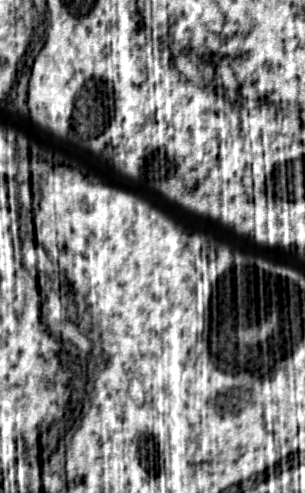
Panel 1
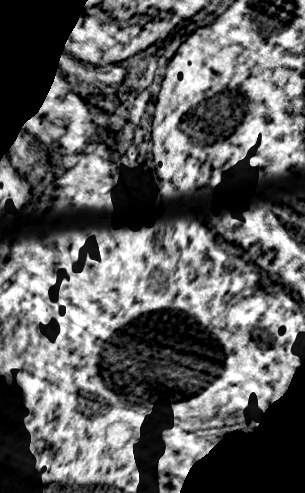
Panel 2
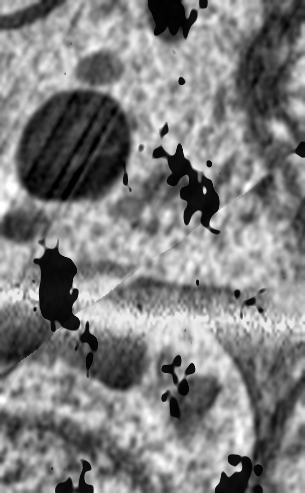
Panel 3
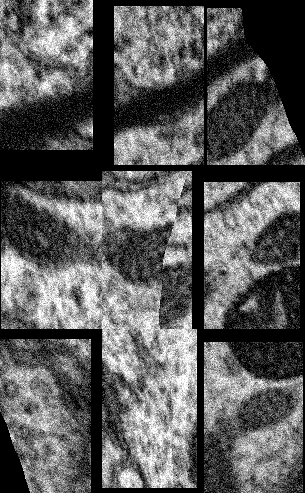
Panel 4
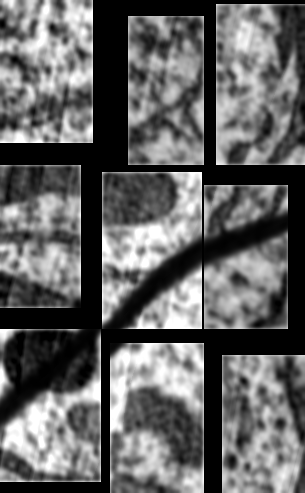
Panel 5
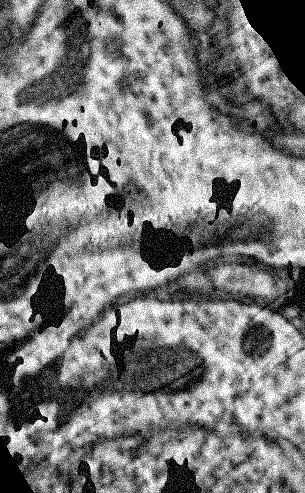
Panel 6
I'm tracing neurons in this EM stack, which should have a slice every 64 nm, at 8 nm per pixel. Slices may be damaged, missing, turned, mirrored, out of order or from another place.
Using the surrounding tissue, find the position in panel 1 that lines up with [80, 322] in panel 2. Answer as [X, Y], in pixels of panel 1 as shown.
[173, 335]

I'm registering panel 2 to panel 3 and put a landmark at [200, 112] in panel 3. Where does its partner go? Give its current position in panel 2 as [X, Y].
[35, 286]

